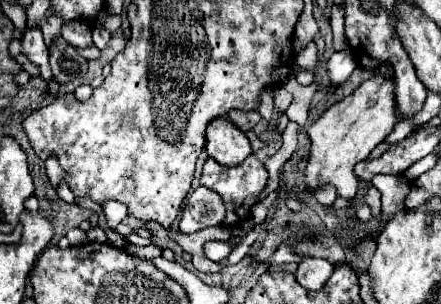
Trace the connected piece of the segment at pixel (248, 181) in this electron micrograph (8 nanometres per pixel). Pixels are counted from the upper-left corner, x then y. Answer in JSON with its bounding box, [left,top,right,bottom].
[200,155,268,227]

